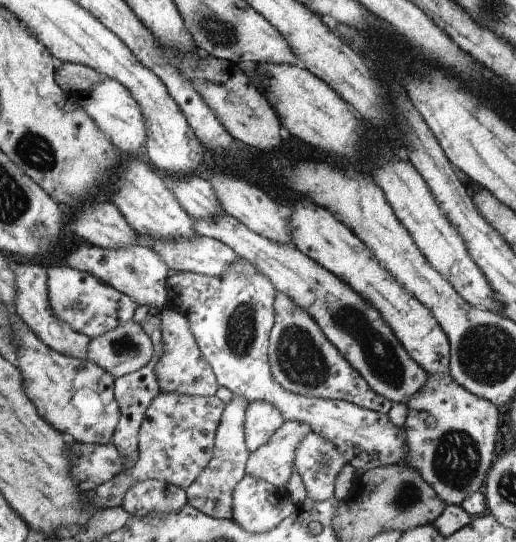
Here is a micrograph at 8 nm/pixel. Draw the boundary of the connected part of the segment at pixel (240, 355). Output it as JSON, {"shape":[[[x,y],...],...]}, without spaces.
{"shape":[[[240,258],[240,262],[236,262],[233,265],[231,270],[226,270],[222,272],[219,276],[211,276],[206,274],[197,274],[194,272],[177,272],[176,275],[172,275],[172,277],[167,278],[167,303],[168,305],[172,305],[172,301],[174,299],[178,300],[180,305],[178,305],[178,311],[180,313],[186,315],[189,321],[189,326],[196,340],[197,346],[200,348],[202,355],[206,358],[206,361],[212,366],[214,375],[217,377],[217,382],[220,386],[226,386],[230,391],[233,391],[233,395],[241,395],[242,398],[246,398],[249,403],[254,402],[256,400],[264,401],[271,403],[271,406],[280,410],[280,413],[284,416],[285,421],[297,421],[302,422],[308,425],[308,427],[312,428],[312,432],[315,434],[320,435],[324,439],[331,441],[334,444],[334,447],[338,450],[338,453],[343,454],[344,459],[347,461],[348,464],[352,464],[356,470],[365,471],[379,468],[380,466],[389,466],[392,464],[398,464],[407,453],[406,447],[406,432],[403,427],[398,427],[390,421],[390,418],[387,414],[383,414],[382,412],[378,413],[374,410],[369,410],[359,405],[353,404],[352,402],[347,402],[346,400],[325,400],[322,398],[312,398],[310,396],[303,396],[298,395],[292,392],[289,392],[285,389],[284,386],[280,385],[273,377],[271,372],[271,363],[269,360],[269,337],[271,334],[272,326],[275,322],[275,315],[274,315],[274,308],[273,308],[273,301],[275,297],[275,287],[273,283],[270,281],[268,276],[260,273],[252,263],[248,260],[244,260]]]}

